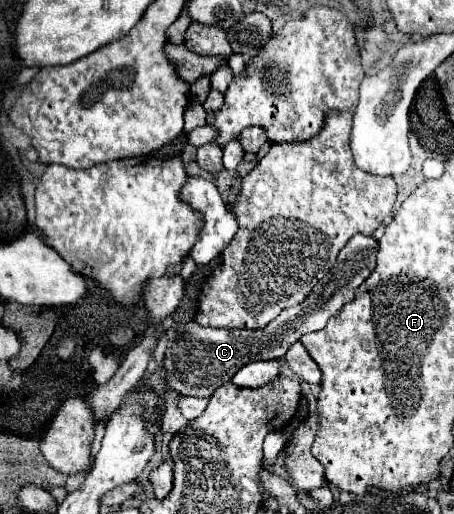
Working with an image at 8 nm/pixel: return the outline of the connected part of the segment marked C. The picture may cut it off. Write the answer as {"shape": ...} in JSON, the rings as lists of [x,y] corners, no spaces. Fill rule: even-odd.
{"shape":[[[355,234],[345,248],[339,252],[335,266],[323,276],[321,282],[315,284],[315,288],[309,292],[309,296],[303,300],[303,304],[297,304],[293,308],[283,310],[273,322],[269,322],[265,328],[259,330],[227,330],[227,328],[203,328],[197,322],[187,324],[173,324],[167,326],[167,380],[173,390],[185,396],[195,398],[209,398],[215,388],[227,384],[233,374],[243,368],[249,362],[255,360],[271,360],[281,358],[293,346],[299,336],[307,332],[321,330],[329,318],[333,318],[345,302],[355,298],[355,290],[363,284],[363,280],[369,278],[375,262],[377,262],[377,250],[379,242],[373,236]]]}

